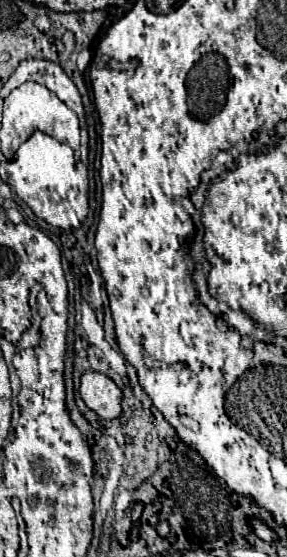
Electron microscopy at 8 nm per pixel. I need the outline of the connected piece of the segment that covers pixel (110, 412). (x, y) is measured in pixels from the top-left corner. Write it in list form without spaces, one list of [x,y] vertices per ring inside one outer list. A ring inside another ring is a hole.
[[[85,372],[81,376],[79,394],[83,402],[105,420],[117,418],[121,414],[121,390],[105,374]]]

